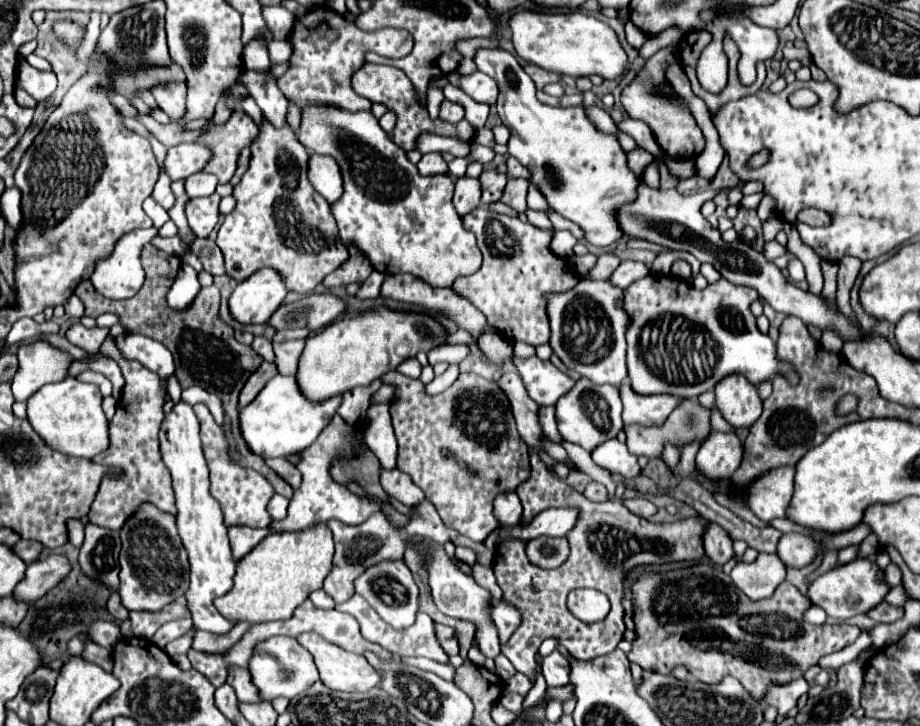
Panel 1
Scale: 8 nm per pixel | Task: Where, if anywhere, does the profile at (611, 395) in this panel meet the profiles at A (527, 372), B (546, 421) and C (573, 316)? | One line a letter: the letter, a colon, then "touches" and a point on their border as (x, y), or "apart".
A: touches (566, 392)
B: touches (556, 423)
C: touches (596, 383)

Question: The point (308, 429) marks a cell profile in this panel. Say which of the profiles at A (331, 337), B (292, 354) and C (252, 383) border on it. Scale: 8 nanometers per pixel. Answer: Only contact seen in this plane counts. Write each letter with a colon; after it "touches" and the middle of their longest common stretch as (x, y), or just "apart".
A: touches (307, 398)
B: touches (286, 375)
C: touches (260, 391)

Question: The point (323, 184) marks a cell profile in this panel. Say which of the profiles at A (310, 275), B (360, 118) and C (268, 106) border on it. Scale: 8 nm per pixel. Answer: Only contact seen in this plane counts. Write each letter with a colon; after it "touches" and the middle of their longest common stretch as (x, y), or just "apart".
A: touches (312, 184)
B: touches (339, 171)
C: apart

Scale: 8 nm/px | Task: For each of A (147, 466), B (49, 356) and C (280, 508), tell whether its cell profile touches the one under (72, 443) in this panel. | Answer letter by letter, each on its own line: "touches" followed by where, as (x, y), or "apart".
A: touches (108, 443)
B: touches (44, 385)
C: apart

